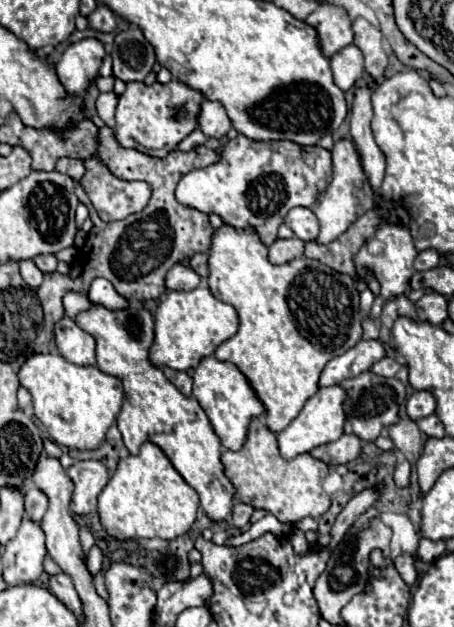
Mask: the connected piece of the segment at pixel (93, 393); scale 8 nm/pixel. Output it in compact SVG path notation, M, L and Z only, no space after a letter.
M36 353L28 357L18 371L18 379L22 387L32 393L34 413L48 429L50 437L68 449L98 449L106 441L106 433L114 425L124 401L124 389L118 377L108 375L98 367L80 367L68 363L62 355L54 353Z

